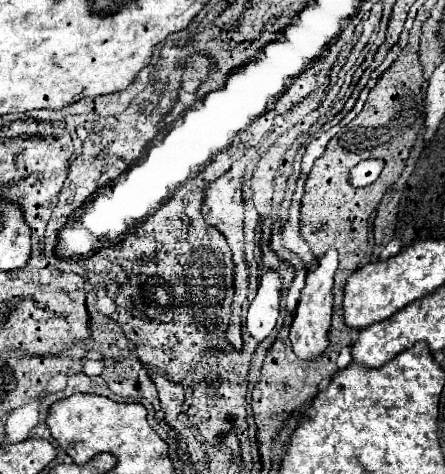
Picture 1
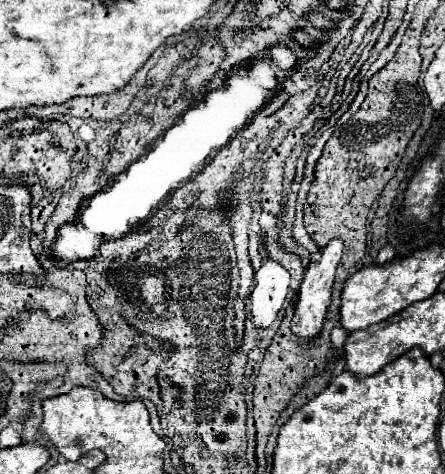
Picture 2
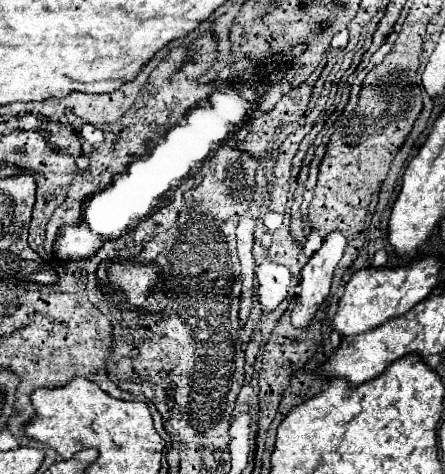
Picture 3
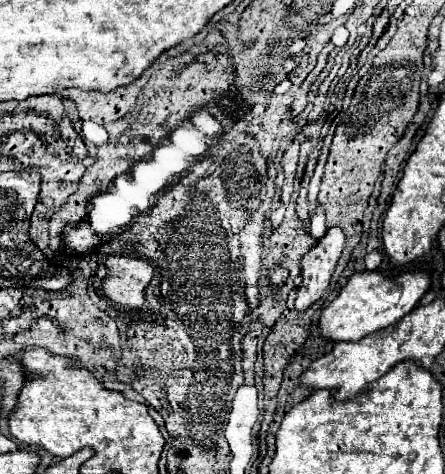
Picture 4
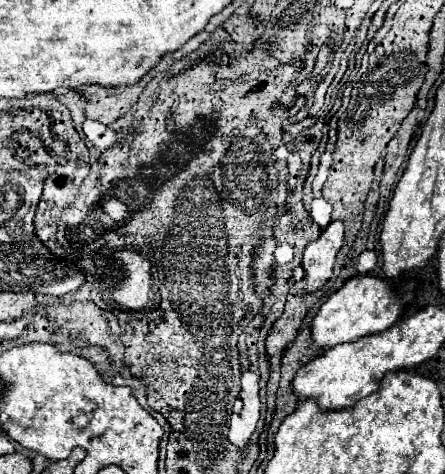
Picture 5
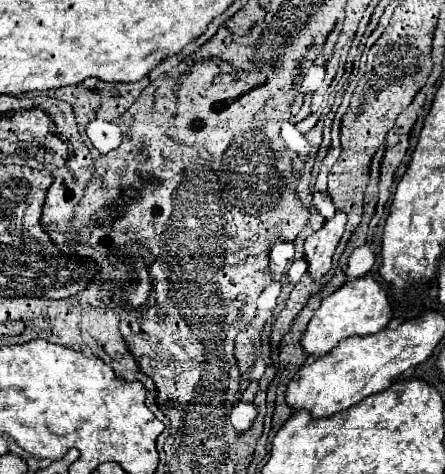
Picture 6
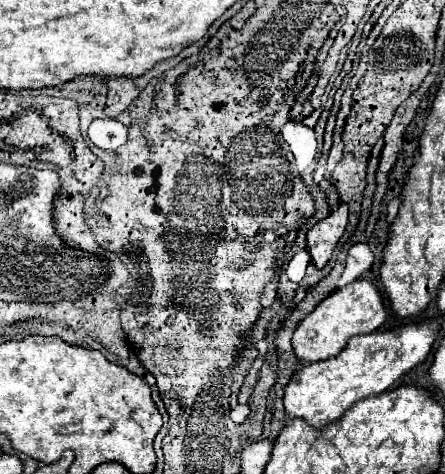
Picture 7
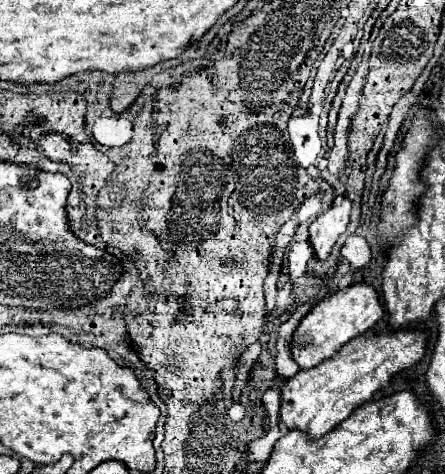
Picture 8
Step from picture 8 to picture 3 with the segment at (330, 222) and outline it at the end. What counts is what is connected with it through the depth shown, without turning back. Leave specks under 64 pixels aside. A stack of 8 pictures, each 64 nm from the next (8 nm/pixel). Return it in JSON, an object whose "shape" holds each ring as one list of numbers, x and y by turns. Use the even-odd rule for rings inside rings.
{"shape":[[342,232,328,234,322,248,302,268,300,294,296,298,296,308,292,310,294,328,302,328,302,330,308,328,320,304,324,304,324,300,328,298,334,268,342,258,344,246,346,246,346,238,342,236]]}

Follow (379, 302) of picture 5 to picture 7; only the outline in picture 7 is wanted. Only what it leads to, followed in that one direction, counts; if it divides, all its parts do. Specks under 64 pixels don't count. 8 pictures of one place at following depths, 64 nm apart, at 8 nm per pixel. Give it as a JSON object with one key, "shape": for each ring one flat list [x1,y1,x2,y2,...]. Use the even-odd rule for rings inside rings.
{"shape":[[354,280,344,288,332,292,328,298,324,298,316,306,316,310,302,320,302,324,294,332,292,346,302,364,328,360,344,348,350,336,370,334,378,330,386,322,386,318,388,318,388,312,384,308,378,288,368,280]]}

